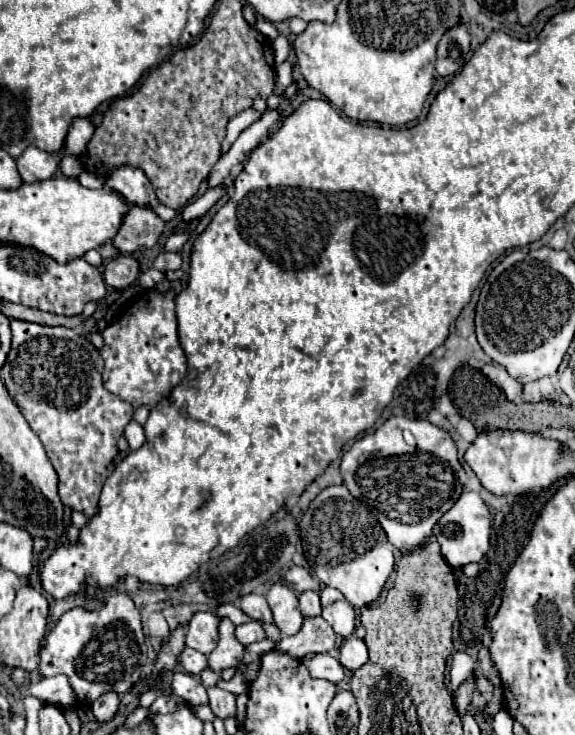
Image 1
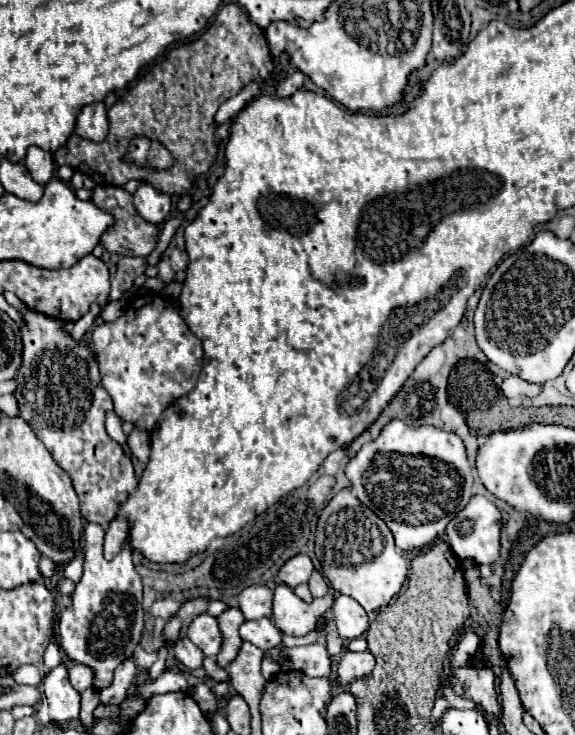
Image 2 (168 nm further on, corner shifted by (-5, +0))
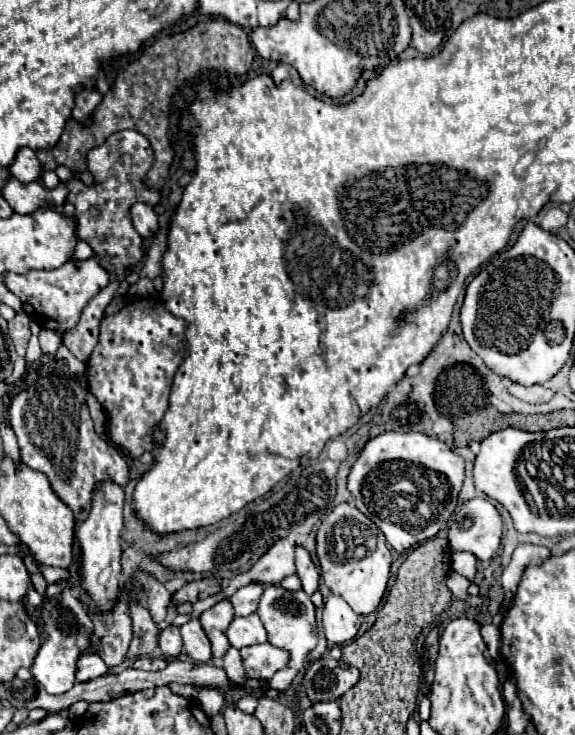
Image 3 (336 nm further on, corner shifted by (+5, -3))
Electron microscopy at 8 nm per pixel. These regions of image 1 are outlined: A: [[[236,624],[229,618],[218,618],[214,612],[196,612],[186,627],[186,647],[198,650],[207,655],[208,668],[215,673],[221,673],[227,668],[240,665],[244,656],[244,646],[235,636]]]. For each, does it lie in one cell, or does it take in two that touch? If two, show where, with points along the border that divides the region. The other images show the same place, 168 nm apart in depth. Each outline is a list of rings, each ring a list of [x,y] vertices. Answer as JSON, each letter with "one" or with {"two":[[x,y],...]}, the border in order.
{"A":{"two":[[220,619],[217,627],[218,639],[216,645],[207,655]]}}

